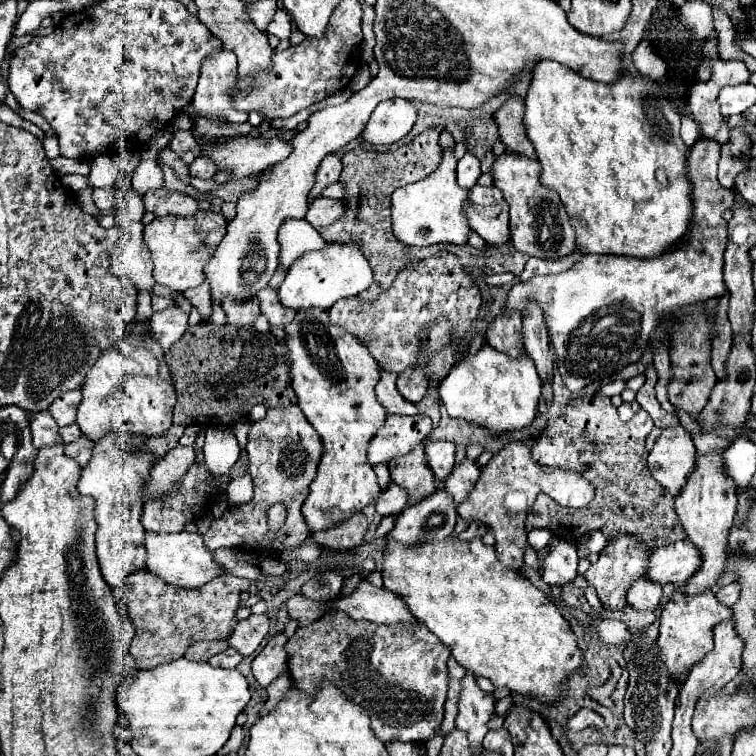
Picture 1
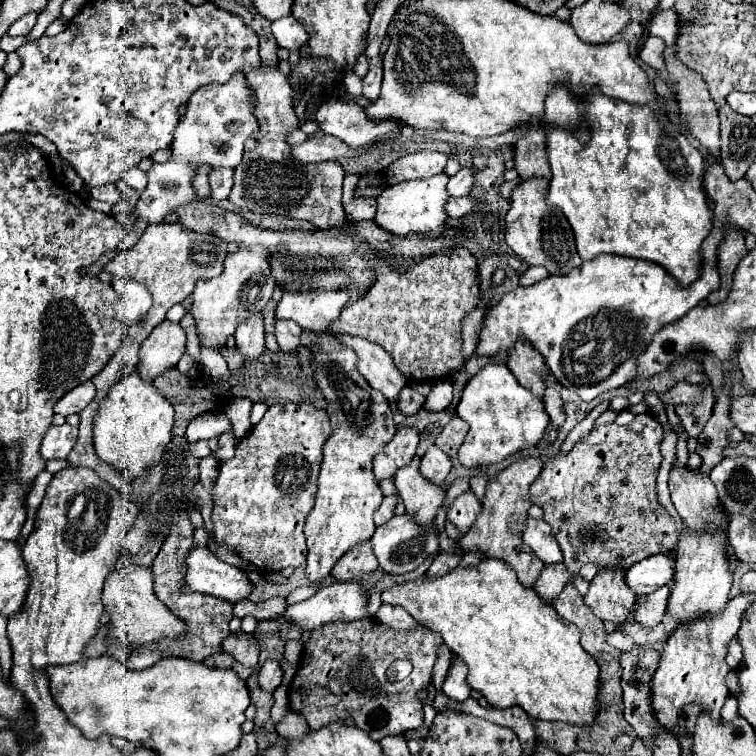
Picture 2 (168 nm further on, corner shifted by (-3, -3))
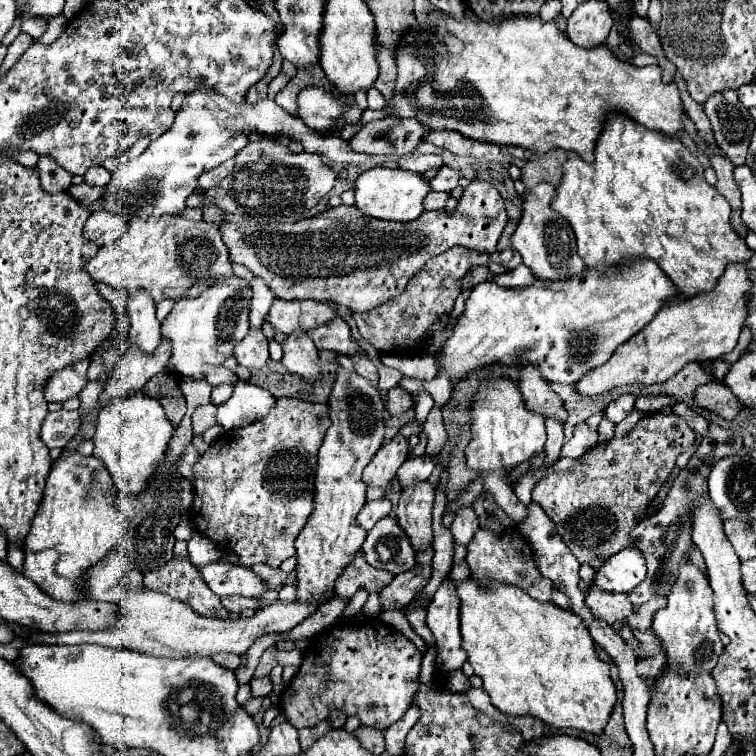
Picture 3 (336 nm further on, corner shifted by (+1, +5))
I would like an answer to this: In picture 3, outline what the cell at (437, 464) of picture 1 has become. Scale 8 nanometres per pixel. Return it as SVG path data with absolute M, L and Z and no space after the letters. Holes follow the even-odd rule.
M425 454L415 456L415 458L407 458L407 462L401 464L401 468L397 470L397 480L403 488L413 486L415 482L427 480L435 466L437 466L437 462L431 456L425 456Z

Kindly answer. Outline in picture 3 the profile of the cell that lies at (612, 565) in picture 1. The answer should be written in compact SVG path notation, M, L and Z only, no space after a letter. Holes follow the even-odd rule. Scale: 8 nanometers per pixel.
M597 586L587 588L585 604L597 618L605 620L607 624L623 622L633 614L633 604L629 604L629 594L609 594L605 590L597 590Z

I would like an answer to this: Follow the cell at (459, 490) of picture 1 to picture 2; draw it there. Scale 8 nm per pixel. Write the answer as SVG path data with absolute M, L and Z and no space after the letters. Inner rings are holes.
M467 490L449 506L447 520L451 520L461 534L467 534L479 512L481 512L481 502L475 498L471 490Z

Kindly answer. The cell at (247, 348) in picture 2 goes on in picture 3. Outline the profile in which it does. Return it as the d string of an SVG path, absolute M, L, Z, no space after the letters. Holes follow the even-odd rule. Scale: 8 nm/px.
M251 328L249 334L237 342L233 356L237 358L239 364L247 368L261 368L269 360L267 352L267 338L261 328Z

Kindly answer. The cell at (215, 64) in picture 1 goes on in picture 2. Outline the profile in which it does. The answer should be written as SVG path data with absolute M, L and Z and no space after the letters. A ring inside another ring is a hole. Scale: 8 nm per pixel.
M231 78L225 84L209 84L197 90L189 102L187 112L181 116L177 130L173 132L173 142L169 146L171 158L163 164L155 162L147 172L147 188L141 192L137 202L137 216L147 222L159 224L179 206L191 204L197 194L193 188L193 178L197 168L207 166L227 166L235 168L243 156L243 144L259 128L259 120L253 114L253 92L249 90L247 80Z

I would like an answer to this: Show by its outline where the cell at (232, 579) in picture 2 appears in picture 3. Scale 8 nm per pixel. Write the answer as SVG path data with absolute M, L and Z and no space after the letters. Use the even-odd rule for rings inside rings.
M217 560L217 562L197 566L197 570L203 576L205 584L217 596L241 594L241 596L259 598L265 592L263 582L245 566L237 566L237 564L231 564L225 560Z

